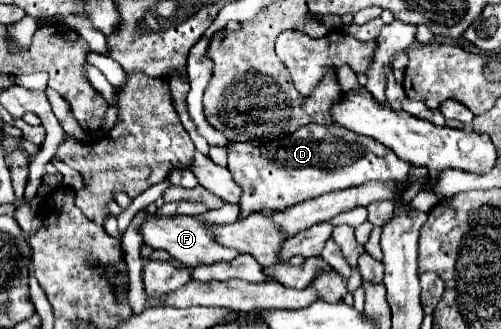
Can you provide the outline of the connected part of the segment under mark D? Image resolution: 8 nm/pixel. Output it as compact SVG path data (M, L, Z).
M304 125L296 133L266 143L228 143L228 171L242 187L240 211L250 215L260 209L286 209L298 201L314 199L328 191L340 191L368 181L396 181L408 175L410 163L370 137L350 133L340 125Z

